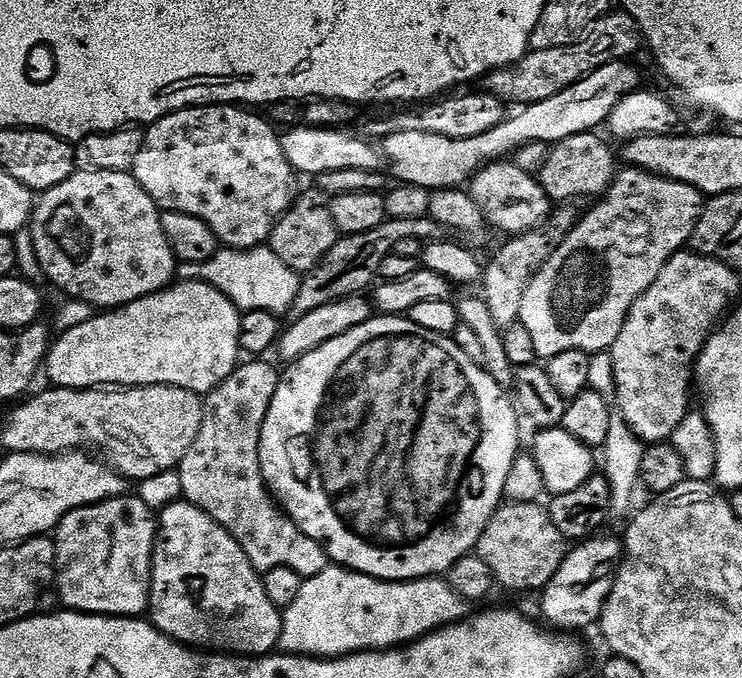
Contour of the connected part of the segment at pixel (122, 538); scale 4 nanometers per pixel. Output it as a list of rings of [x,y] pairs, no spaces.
[[[132,495],[79,508],[63,516],[56,525],[54,588],[65,609],[125,618],[140,618],[149,611],[158,520],[146,501]]]

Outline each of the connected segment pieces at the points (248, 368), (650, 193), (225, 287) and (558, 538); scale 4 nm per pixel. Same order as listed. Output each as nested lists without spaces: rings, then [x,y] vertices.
[[[252,358],[247,361],[249,364],[241,363],[218,387],[207,393],[202,404],[204,417],[198,434],[178,465],[180,488],[184,491],[183,499],[187,503],[210,514],[218,526],[225,528],[234,537],[257,572],[263,574],[275,568],[289,568],[301,578],[307,578],[329,568],[328,556],[321,544],[302,534],[299,526],[280,507],[273,493],[269,492],[264,475],[260,473],[260,435],[281,377],[275,366],[266,361],[264,358]]]
[[[629,167],[628,172],[621,171],[615,180],[609,185],[608,191],[603,194],[599,202],[593,203],[593,208],[573,226],[568,232],[568,237],[561,244],[557,243],[547,256],[544,264],[532,275],[532,280],[526,286],[522,294],[522,302],[518,309],[518,323],[530,330],[530,338],[534,341],[534,350],[541,361],[548,361],[566,350],[578,350],[589,354],[607,353],[613,342],[618,338],[620,327],[624,324],[625,317],[632,309],[633,302],[654,282],[665,261],[673,252],[679,252],[691,241],[692,233],[696,231],[696,223],[700,220],[700,214],[704,210],[705,197],[694,186],[683,184],[677,180],[668,180],[664,176],[655,176],[653,172],[641,172],[639,168]]]
[[[268,246],[221,250],[205,264],[180,264],[178,276],[184,282],[199,280],[201,284],[217,288],[244,312],[266,310],[279,317],[291,313],[301,282],[298,273],[290,270],[290,266],[286,266],[286,262],[282,262],[282,258],[278,258],[278,254],[274,254]]]
[[[501,503],[482,530],[474,549],[474,555],[490,566],[493,581],[512,592],[543,590],[562,566],[565,553],[564,535],[554,526],[547,507],[539,503]]]

